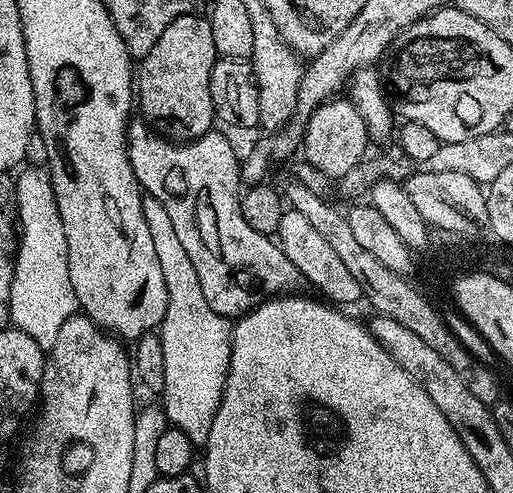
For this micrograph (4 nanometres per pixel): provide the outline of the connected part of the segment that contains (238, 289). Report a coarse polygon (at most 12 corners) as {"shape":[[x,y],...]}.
{"shape":[[136,118],[128,157],[214,314],[305,291],[242,218],[219,130],[173,142]]}

